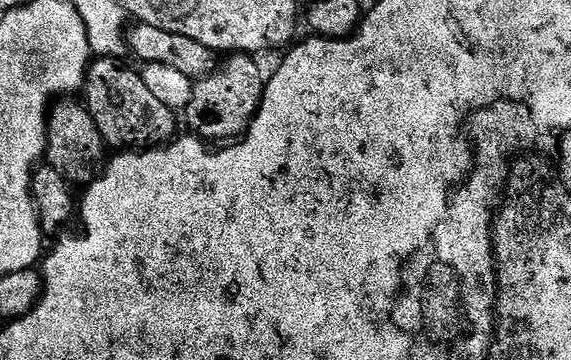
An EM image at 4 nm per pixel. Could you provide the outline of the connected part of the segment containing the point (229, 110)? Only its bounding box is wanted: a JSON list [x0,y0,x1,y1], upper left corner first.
[184,53,266,141]

